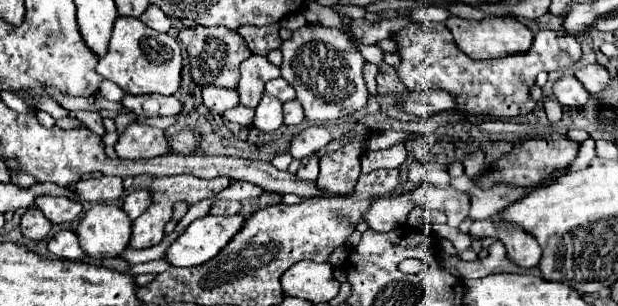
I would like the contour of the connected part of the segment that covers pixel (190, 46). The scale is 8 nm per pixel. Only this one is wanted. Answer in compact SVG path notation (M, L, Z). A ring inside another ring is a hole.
M192 27L192 29L182 29L178 39L186 45L188 51L188 59L190 59L190 73L192 73L192 81L198 87L228 87L228 89L236 89L238 81L240 81L240 63L244 59L250 57L250 49L246 47L244 39L236 33L230 31L228 27Z

